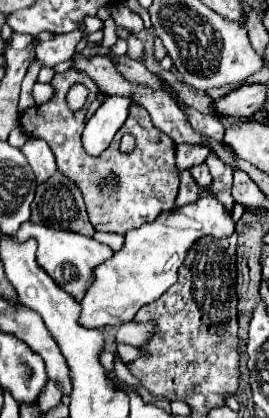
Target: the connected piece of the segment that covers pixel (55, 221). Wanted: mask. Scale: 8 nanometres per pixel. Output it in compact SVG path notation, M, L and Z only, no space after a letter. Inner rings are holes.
M56 171L46 183L38 185L32 201L30 223L74 231L86 237L96 233L88 221L80 189L60 171Z

